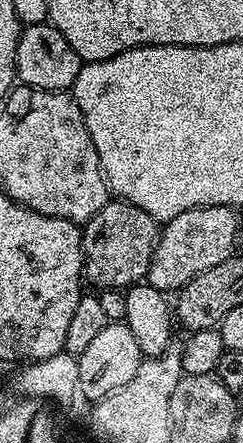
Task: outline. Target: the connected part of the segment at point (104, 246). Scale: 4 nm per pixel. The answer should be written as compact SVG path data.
M108 200L82 227L83 278L96 291L123 290L142 283L159 240L160 223L149 212L141 212L122 200Z

